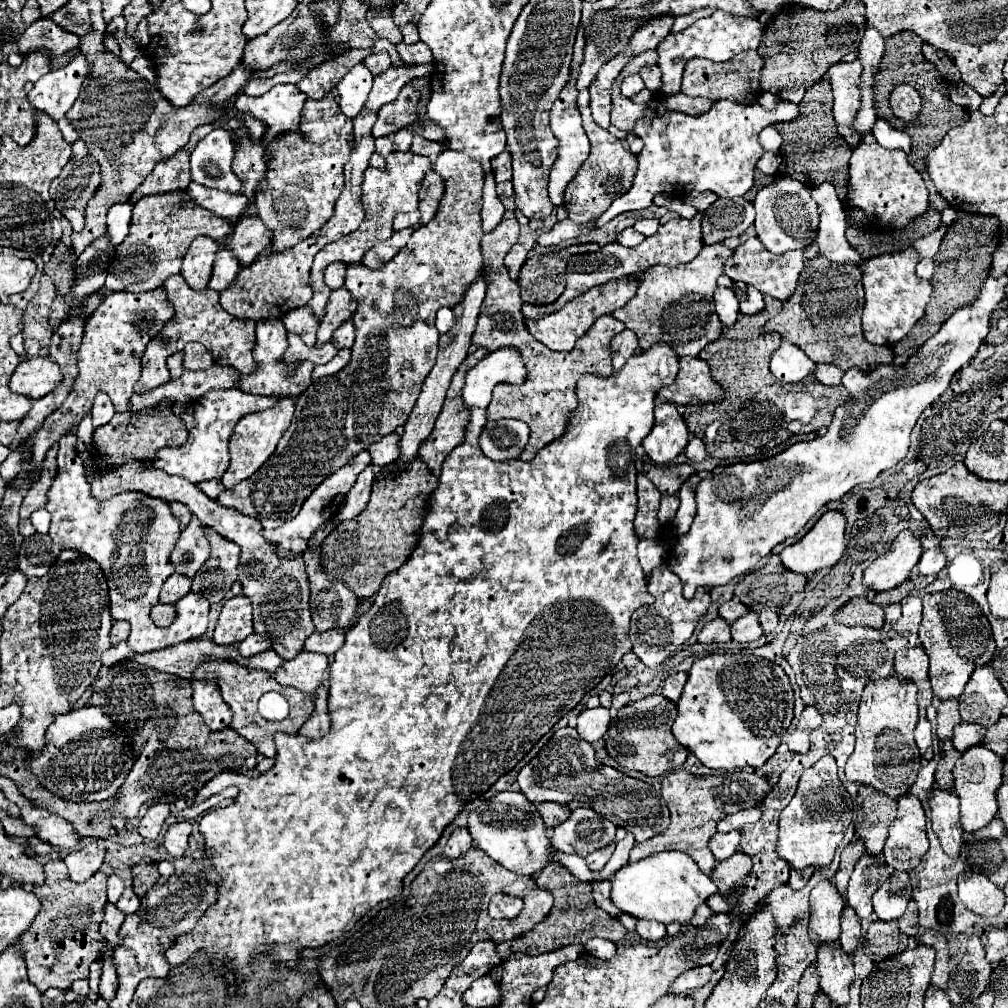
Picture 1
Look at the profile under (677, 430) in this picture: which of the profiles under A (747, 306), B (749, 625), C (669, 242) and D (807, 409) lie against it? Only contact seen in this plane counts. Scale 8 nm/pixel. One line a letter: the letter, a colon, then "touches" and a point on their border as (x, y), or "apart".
A: apart
B: apart
C: apart
D: touches (685, 422)

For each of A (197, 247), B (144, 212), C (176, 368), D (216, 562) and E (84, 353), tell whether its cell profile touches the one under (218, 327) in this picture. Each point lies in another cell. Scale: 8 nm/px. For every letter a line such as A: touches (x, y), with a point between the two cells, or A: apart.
A: touches (189, 284)
B: touches (169, 277)
C: touches (166, 362)
D: apart
E: touches (154, 335)

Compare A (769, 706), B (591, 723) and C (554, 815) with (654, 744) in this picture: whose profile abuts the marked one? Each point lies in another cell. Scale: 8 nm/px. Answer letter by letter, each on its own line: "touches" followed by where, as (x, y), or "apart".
A: touches (673, 732)
B: touches (609, 724)
C: apart

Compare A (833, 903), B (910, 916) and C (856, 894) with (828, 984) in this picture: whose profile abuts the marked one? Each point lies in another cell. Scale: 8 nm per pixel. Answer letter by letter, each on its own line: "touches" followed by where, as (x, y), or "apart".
A: touches (828, 944)
B: apart
C: apart

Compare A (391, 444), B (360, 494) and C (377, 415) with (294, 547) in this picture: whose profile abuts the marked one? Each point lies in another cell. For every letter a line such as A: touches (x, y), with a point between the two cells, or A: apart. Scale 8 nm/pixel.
A: touches (370, 455)
B: touches (350, 487)
C: touches (313, 491)

